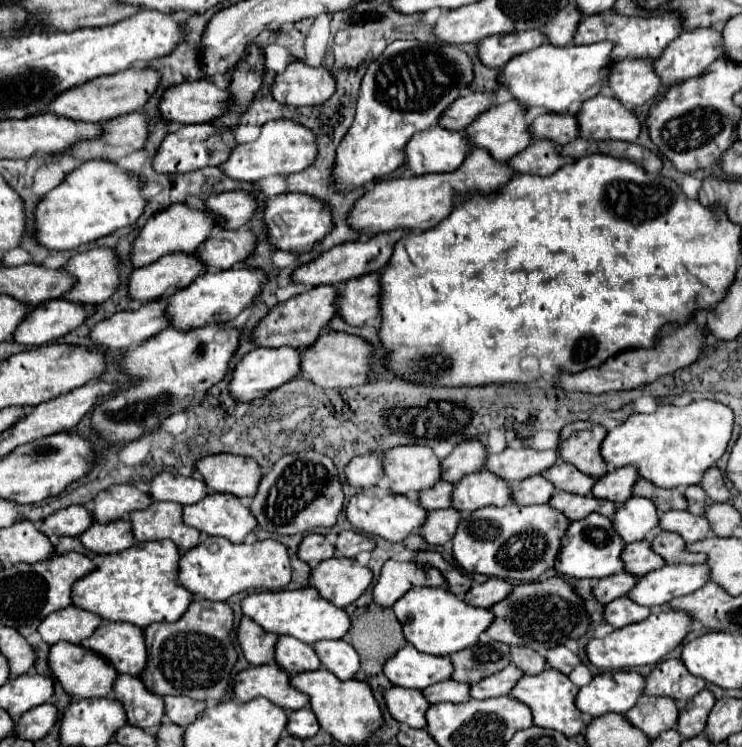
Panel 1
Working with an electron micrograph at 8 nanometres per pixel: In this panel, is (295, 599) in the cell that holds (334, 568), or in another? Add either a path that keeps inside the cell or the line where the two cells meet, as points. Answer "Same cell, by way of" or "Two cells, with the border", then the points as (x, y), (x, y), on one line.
Two cells, with the border (309, 585), (312, 588), (315, 588), (320, 593), (320, 596), (324, 598), (324, 600), (328, 600), (328, 602), (332, 602), (334, 606), (344, 609)

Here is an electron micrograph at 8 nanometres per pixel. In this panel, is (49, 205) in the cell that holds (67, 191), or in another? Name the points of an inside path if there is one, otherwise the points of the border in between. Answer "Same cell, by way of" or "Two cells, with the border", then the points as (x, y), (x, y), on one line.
Same cell, by way of (56, 197)

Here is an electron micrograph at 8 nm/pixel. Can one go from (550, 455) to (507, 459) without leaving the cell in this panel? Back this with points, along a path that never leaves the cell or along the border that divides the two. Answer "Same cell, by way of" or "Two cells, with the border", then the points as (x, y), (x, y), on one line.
Same cell, by way of (518, 463)

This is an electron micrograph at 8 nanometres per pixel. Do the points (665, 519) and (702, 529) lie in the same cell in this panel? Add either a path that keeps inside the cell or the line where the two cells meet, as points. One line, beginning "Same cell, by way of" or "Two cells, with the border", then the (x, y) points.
Same cell, by way of (692, 535)

